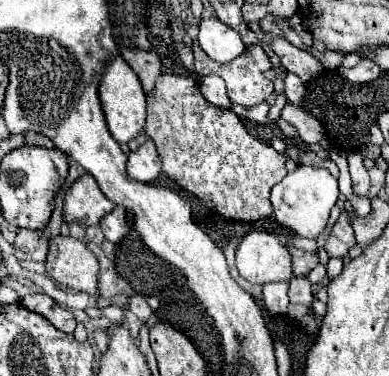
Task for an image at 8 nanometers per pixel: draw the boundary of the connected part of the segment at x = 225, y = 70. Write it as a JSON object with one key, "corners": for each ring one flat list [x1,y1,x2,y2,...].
{"corners":[[194,46,194,68,196,68,196,72,198,72,200,76,212,76,212,74,220,76,220,78,226,82,226,86,228,86,228,96,230,96,232,103,240,104,245,107,258,106,260,102,264,102,264,100,274,92,272,82,270,82,268,78,264,78,264,70,270,70,272,64,270,64,266,52,264,52,260,46,252,46,252,48,244,50,242,56,234,58,234,60,228,62,228,64,218,64,218,62,210,60,210,58,202,52,200,46]]}

